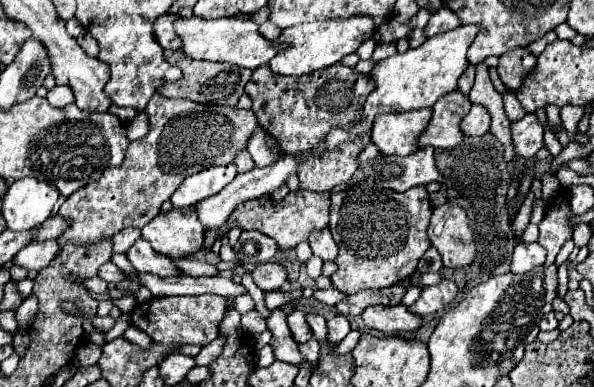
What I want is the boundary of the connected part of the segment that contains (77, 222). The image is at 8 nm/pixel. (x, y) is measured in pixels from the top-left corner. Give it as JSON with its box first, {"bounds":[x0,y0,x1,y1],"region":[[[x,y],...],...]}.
{"bounds":[58,94,258,246],"region":[[[154,94],[150,98],[144,112],[148,116],[150,130],[144,138],[130,142],[124,154],[124,162],[120,166],[112,166],[112,170],[106,170],[98,182],[76,190],[76,194],[70,194],[68,200],[60,206],[58,214],[70,220],[70,228],[58,238],[60,246],[64,246],[66,242],[94,244],[102,238],[112,238],[126,226],[144,228],[160,212],[162,202],[174,194],[174,190],[184,182],[184,178],[216,164],[230,164],[236,152],[248,146],[250,136],[258,128],[258,120],[252,110],[240,110],[230,106],[202,106],[192,100],[172,100],[160,94]]]}

